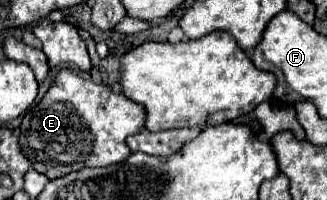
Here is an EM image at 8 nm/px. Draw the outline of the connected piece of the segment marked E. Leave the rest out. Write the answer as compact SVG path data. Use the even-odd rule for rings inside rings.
M65 68L57 74L53 86L39 104L33 104L21 120L19 144L33 170L47 178L61 178L87 166L111 166L129 158L125 144L129 134L145 128L145 110L125 94L115 94L109 86L89 82Z

